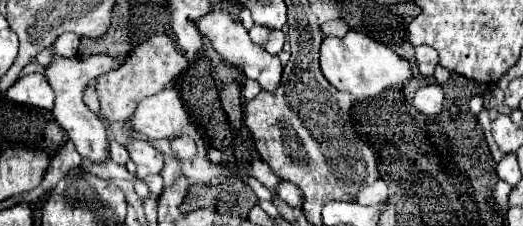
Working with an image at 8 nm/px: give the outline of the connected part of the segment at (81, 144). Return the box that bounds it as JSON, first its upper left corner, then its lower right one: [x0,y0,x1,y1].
[47,54,127,164]

